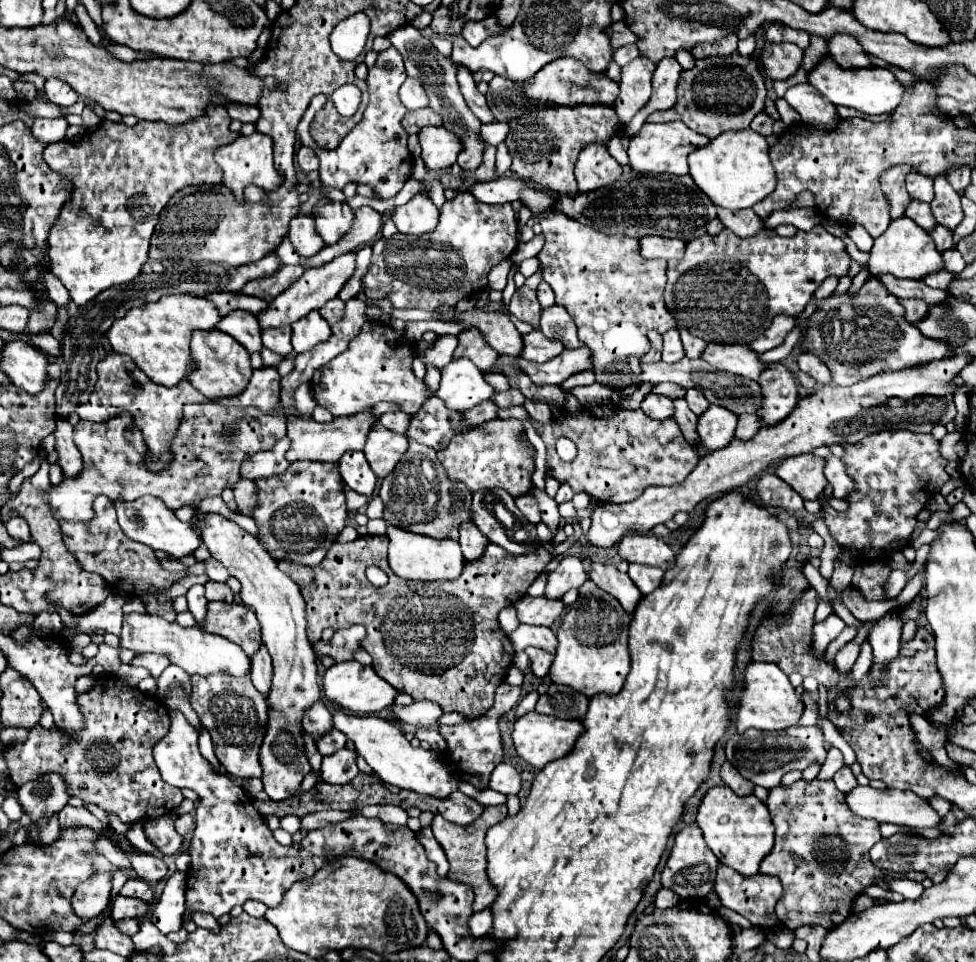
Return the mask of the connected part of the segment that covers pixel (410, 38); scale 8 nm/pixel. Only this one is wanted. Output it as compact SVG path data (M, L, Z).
M405 25L405 27L397 29L397 33L391 33L389 39L391 39L393 47L403 55L407 75L421 81L421 85L423 85L423 89L427 91L427 97L429 97L429 107L435 113L441 115L443 127L453 131L455 135L459 135L459 139L463 143L463 151L459 153L457 163L461 165L461 169L465 169L465 171L477 169L481 165L481 161L483 161L483 151L485 151L485 143L481 139L481 121L477 121L477 117L471 113L465 99L461 97L461 89L459 89L459 83L457 83L457 67L453 65L453 61L443 57L429 43L429 39L423 37L411 25Z

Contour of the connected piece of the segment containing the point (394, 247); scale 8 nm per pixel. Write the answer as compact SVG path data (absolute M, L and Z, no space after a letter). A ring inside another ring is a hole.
M459 193L453 201L445 201L441 207L439 215L439 225L433 229L433 233L427 233L425 237L417 237L407 241L403 245L403 239L397 239L397 235L385 239L377 239L373 243L373 257L371 257L371 267L367 275L361 279L363 281L363 293L369 299L389 299L393 307L399 309L425 309L425 311L437 311L443 305L455 307L461 299L473 297L475 293L483 291L487 287L487 275L491 267L507 259L513 249L519 243L519 223L515 219L515 209L511 203L505 205L481 205L475 201L471 193Z

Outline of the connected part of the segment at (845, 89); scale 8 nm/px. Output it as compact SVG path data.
M825 55L809 73L807 83L811 83L819 93L823 93L833 105L845 105L853 107L867 115L881 115L891 113L901 103L903 85L895 79L895 75L889 69L875 67L875 69L843 69L839 63L835 63L833 57Z

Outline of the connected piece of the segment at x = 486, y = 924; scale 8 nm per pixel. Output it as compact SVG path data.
M485 907L483 911L479 913L473 913L473 917L469 919L469 929L473 933L473 937L481 937L481 935L487 935L493 927L493 913L491 913L491 907Z

